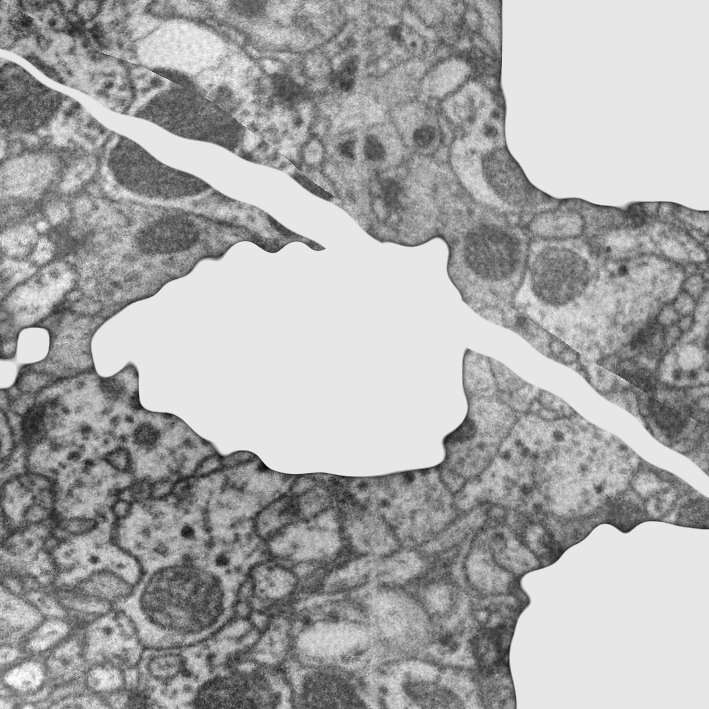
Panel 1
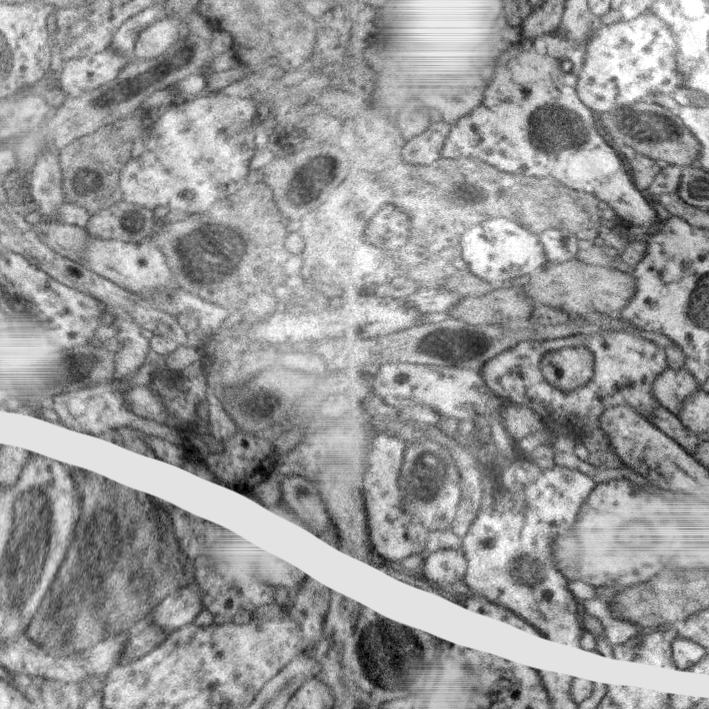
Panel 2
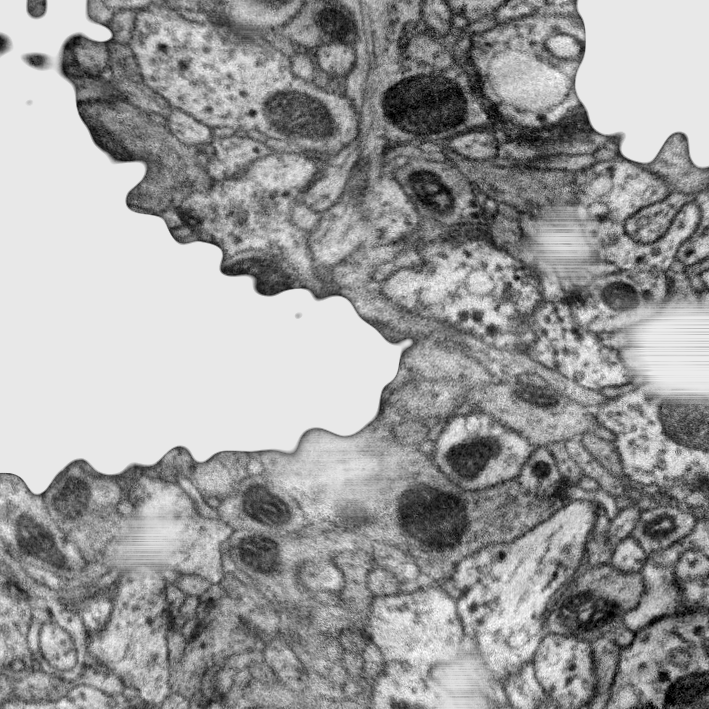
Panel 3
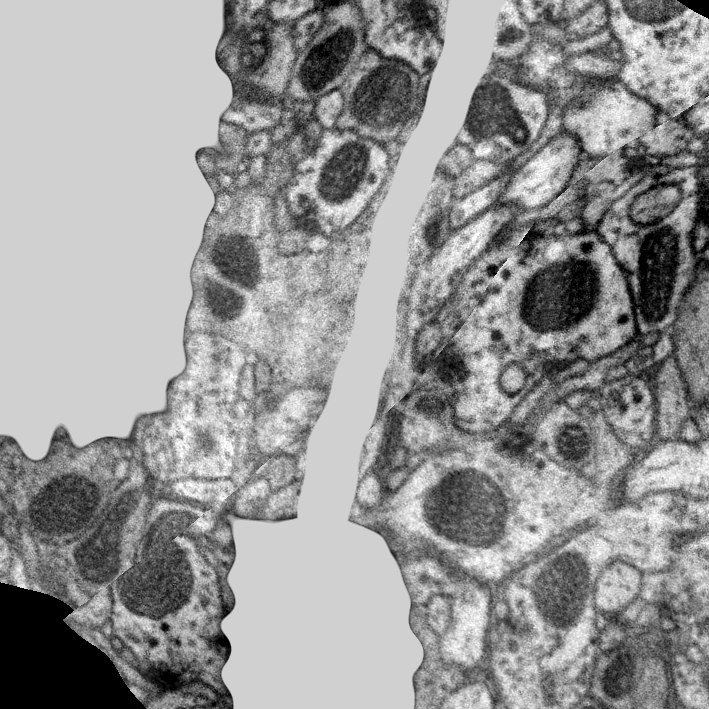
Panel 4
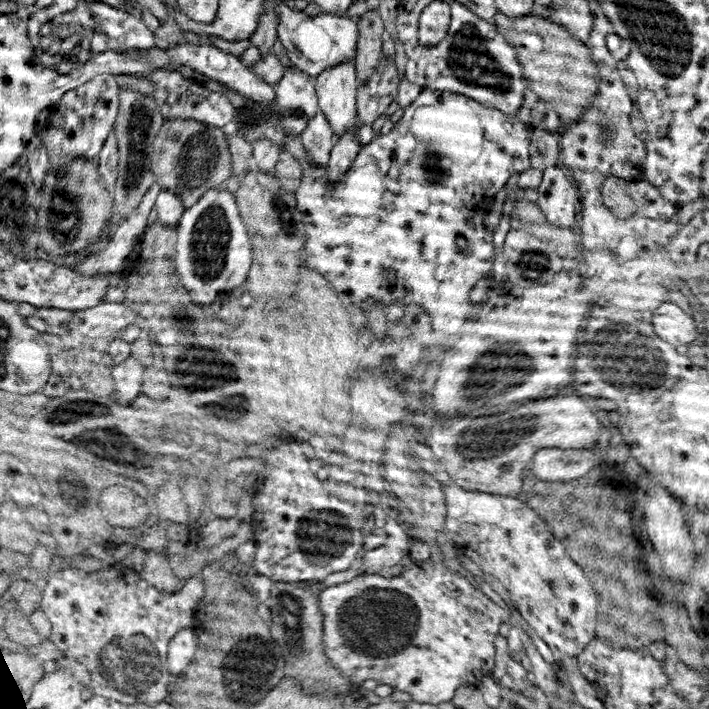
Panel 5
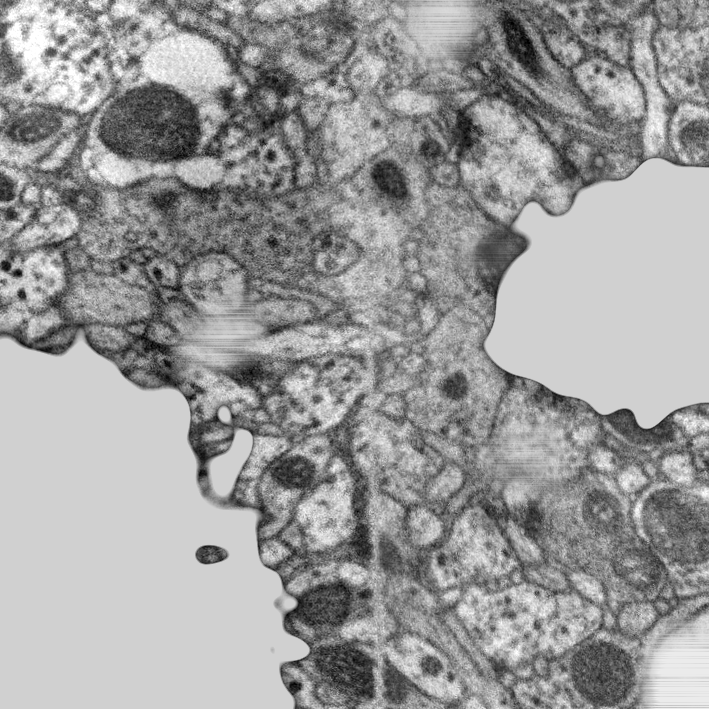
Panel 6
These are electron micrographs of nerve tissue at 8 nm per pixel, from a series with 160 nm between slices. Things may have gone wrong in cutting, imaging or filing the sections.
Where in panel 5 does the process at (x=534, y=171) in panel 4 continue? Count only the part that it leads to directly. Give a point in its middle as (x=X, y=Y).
(x=337, y=87)

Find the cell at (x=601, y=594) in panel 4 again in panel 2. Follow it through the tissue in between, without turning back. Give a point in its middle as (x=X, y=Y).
(x=314, y=698)

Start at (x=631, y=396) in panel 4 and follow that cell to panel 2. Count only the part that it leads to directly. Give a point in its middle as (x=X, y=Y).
(x=448, y=566)

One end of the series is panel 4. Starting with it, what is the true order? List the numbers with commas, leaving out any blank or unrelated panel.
4, 5, 3, 2, 6, 1

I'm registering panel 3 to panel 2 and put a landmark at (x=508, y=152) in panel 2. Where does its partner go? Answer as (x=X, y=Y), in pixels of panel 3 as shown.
(x=480, y=573)

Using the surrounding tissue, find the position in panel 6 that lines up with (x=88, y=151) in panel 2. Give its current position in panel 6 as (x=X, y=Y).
(x=617, y=170)

